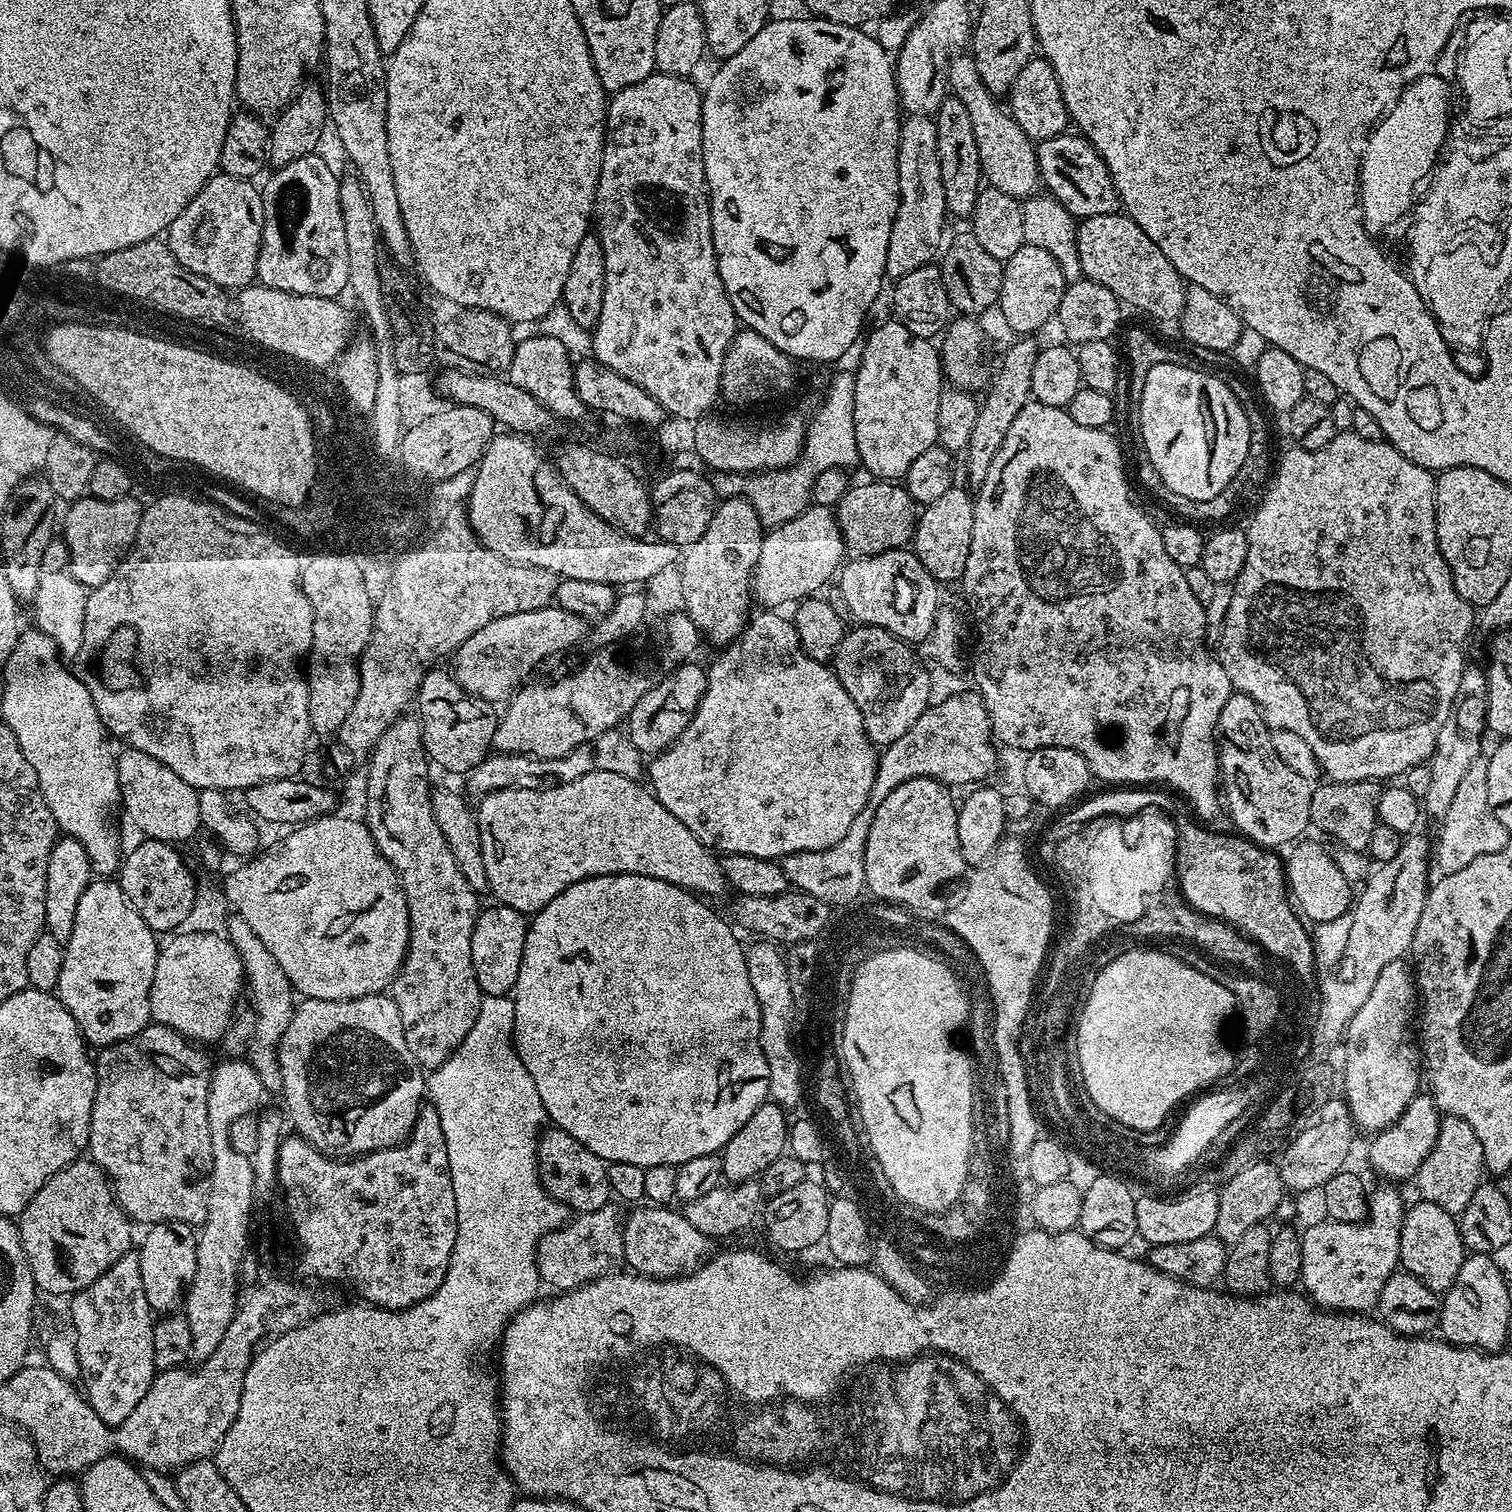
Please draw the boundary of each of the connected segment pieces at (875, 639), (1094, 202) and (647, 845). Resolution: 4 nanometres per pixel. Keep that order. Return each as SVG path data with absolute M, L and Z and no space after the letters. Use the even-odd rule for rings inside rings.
M860 624L852 627L845 631L834 657L836 677L846 694L854 698L854 706L858 706L864 729L873 744L886 746L898 742L898 738L902 738L902 734L906 734L930 707L932 680L923 662L912 653L913 645L909 641L899 640L878 626Z
M1065 134L1041 140L1036 144L1036 157L1043 187L1059 204L1066 206L1071 216L1087 218L1121 211L1120 195L1114 186L1114 178L1110 178L1106 162L1085 136Z
M591 772L590 774L582 774L582 778L574 778L574 782L566 782L562 786L554 786L553 788L494 790L493 792L487 792L485 796L479 797L478 804L480 804L480 809L477 807L474 815L478 822L478 830L482 834L482 858L486 862L488 887L491 895L496 895L495 899L506 905L507 908L513 908L525 914L535 914L543 910L554 898L558 898L558 894L562 894L562 890L574 886L574 882L582 882L595 876L621 876L622 874L649 876L650 878L658 878L662 882L670 882L679 888L686 888L688 891L695 892L704 898L720 896L723 892L727 893L729 891L724 865L718 859L717 853L713 849L707 848L697 836L690 834L690 830L686 830L683 822L678 818L674 818L674 814L670 814L670 810L666 810L666 806L662 806L662 802L658 802L658 798L653 796L640 780L622 778L622 774Z

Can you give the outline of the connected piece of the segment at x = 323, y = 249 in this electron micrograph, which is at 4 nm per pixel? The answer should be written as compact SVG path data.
M313 154L298 158L286 166L275 169L265 184L262 184L264 198L264 233L256 263L256 280L274 290L286 290L290 294L306 294L318 298L336 298L347 289L349 251L345 239L345 223L342 222L342 207L339 201L341 177L320 157Z

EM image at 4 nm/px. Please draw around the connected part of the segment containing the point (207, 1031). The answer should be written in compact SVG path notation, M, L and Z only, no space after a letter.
M184 932L173 935L168 945L161 947L156 954L154 966L154 982L150 986L150 1010L152 1020L172 1028L178 1034L187 1036L193 1042L208 1046L211 1040L220 1040L224 1031L229 1031L233 1023L232 1011L236 1008L236 999L240 996L240 983L245 983L246 977L243 962L236 953L236 948L223 934L201 932Z

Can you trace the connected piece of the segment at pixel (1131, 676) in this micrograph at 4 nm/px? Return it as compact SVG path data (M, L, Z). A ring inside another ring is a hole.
M1030 402L1018 410L1018 418L1014 418L1006 438L1002 438L1002 446L998 446L998 454L994 454L990 470L986 470L986 482L979 485L974 496L974 530L970 533L970 554L962 581L964 600L976 619L976 653L972 656L974 688L988 711L992 735L1001 745L1021 748L1024 754L1050 746L1069 748L1086 758L1097 781L1105 780L1108 786L1167 786L1192 803L1201 821L1212 822L1208 820L1222 812L1216 723L1234 689L1230 678L1226 678L1226 670L1222 670L1210 651L1205 605L1194 598L1184 569L1166 554L1158 524L1132 501L1128 476L1124 473L1124 456L1119 442L1110 433L1108 428L1094 430L1074 422L1067 408Z

